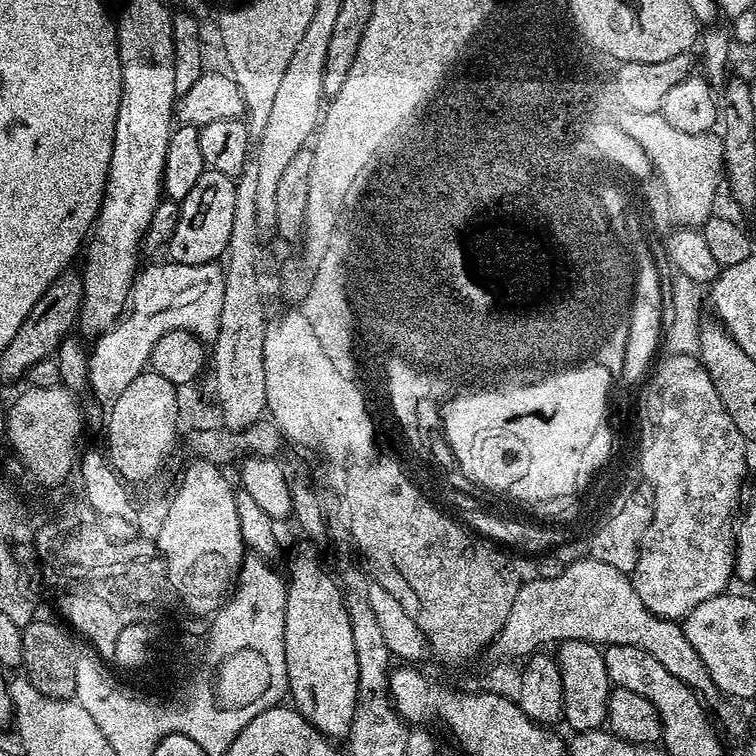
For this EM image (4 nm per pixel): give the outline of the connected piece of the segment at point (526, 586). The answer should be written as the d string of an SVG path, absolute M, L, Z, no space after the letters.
M586 556L584 560L570 563L561 573L549 578L535 578L521 583L510 615L489 647L488 652L494 656L493 659L522 660L539 651L540 646L552 642L590 641L597 646L634 645L652 653L670 674L686 682L709 707L717 706L717 721L730 737L743 739L747 735L748 726L714 686L698 652L687 641L683 627L677 621L662 619L648 610L627 573L615 570L614 566L596 557Z

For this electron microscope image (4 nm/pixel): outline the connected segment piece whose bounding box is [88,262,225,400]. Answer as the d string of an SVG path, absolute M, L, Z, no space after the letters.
M216 262L199 264L198 266L186 266L185 264L145 265L138 273L133 284L132 293L129 296L128 309L115 323L100 333L93 341L88 355L88 380L89 387L106 400L115 399L122 394L130 382L141 372L147 369L150 352L155 342L162 338L162 334L170 330L184 329L194 334L199 340L210 344L216 340L218 324L221 322L222 303L225 298L225 278L223 267Z

